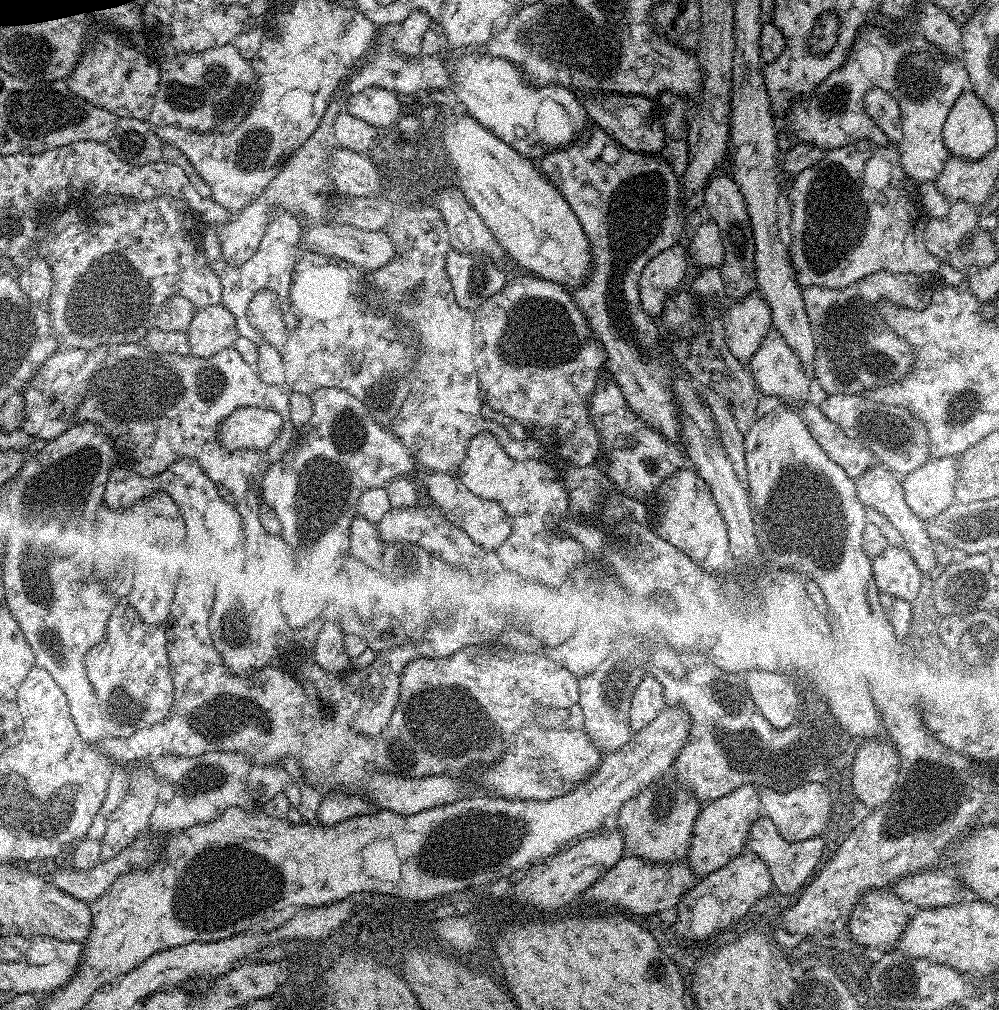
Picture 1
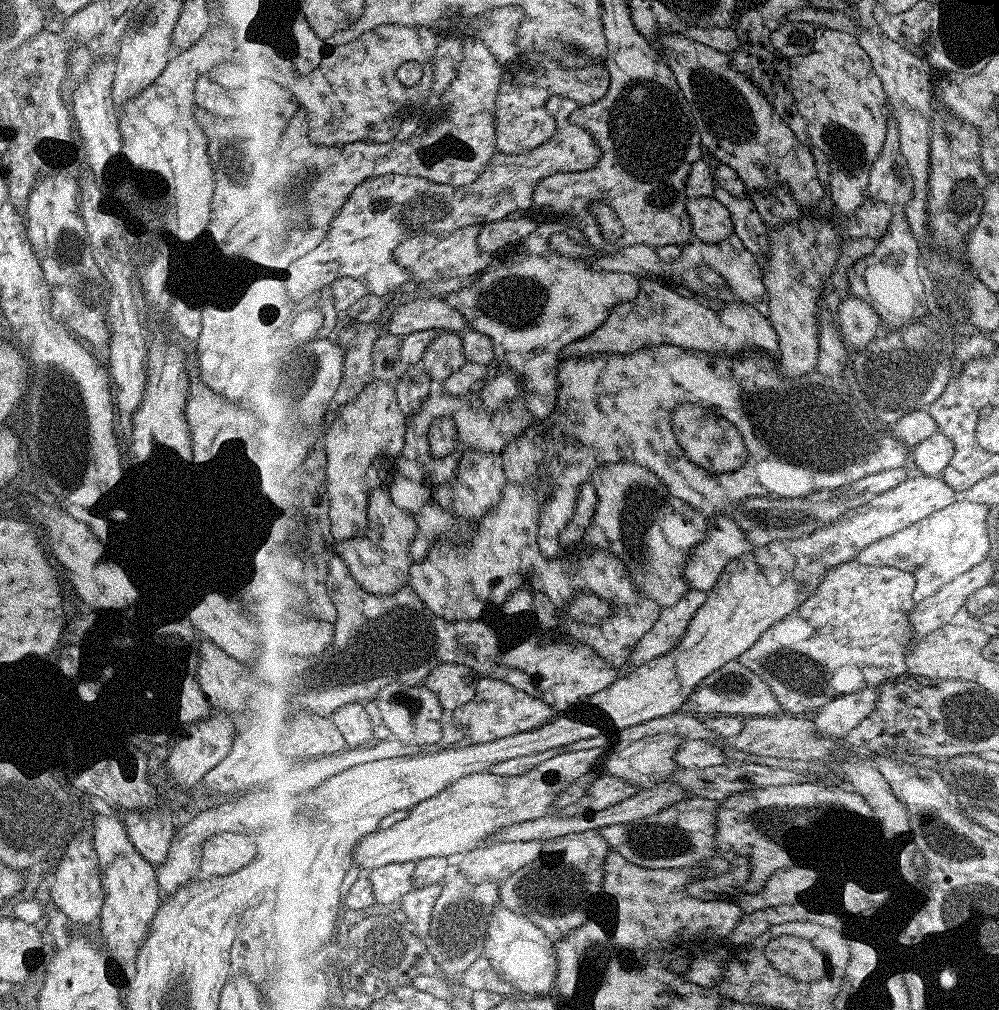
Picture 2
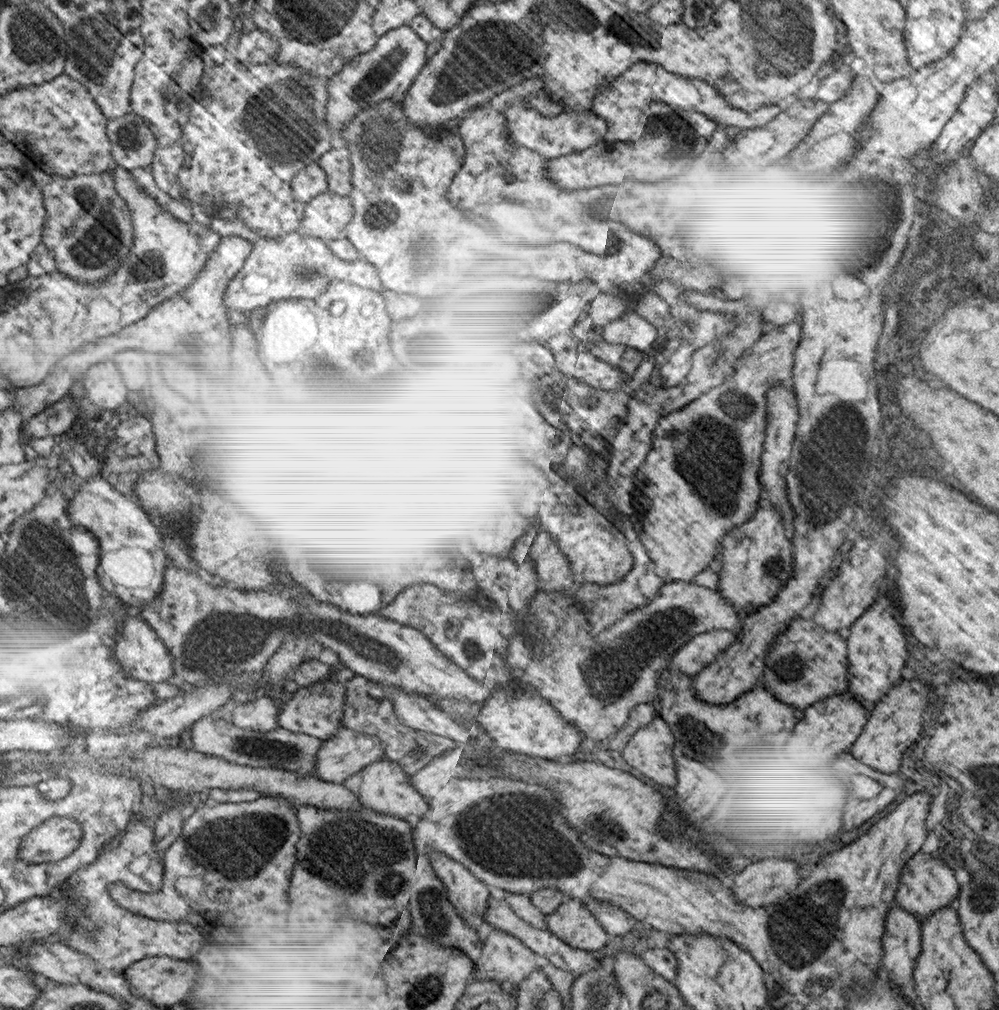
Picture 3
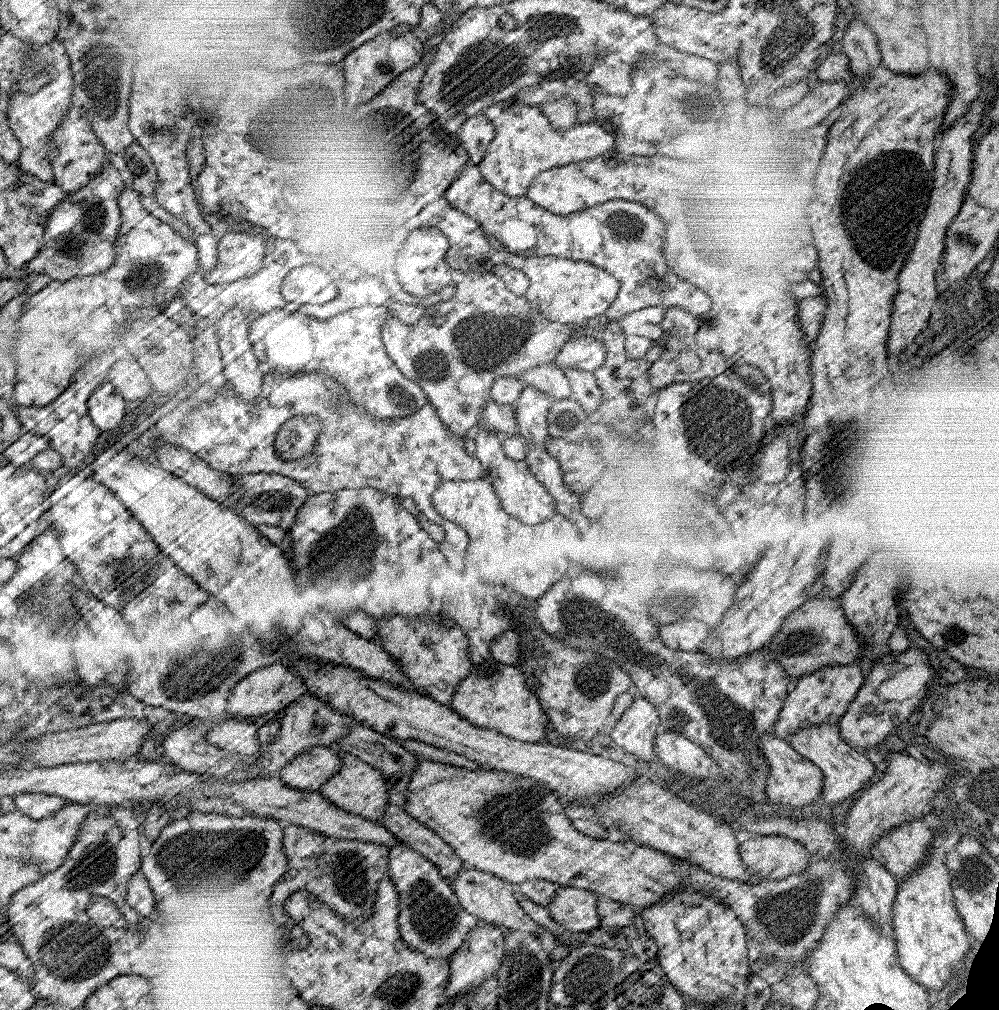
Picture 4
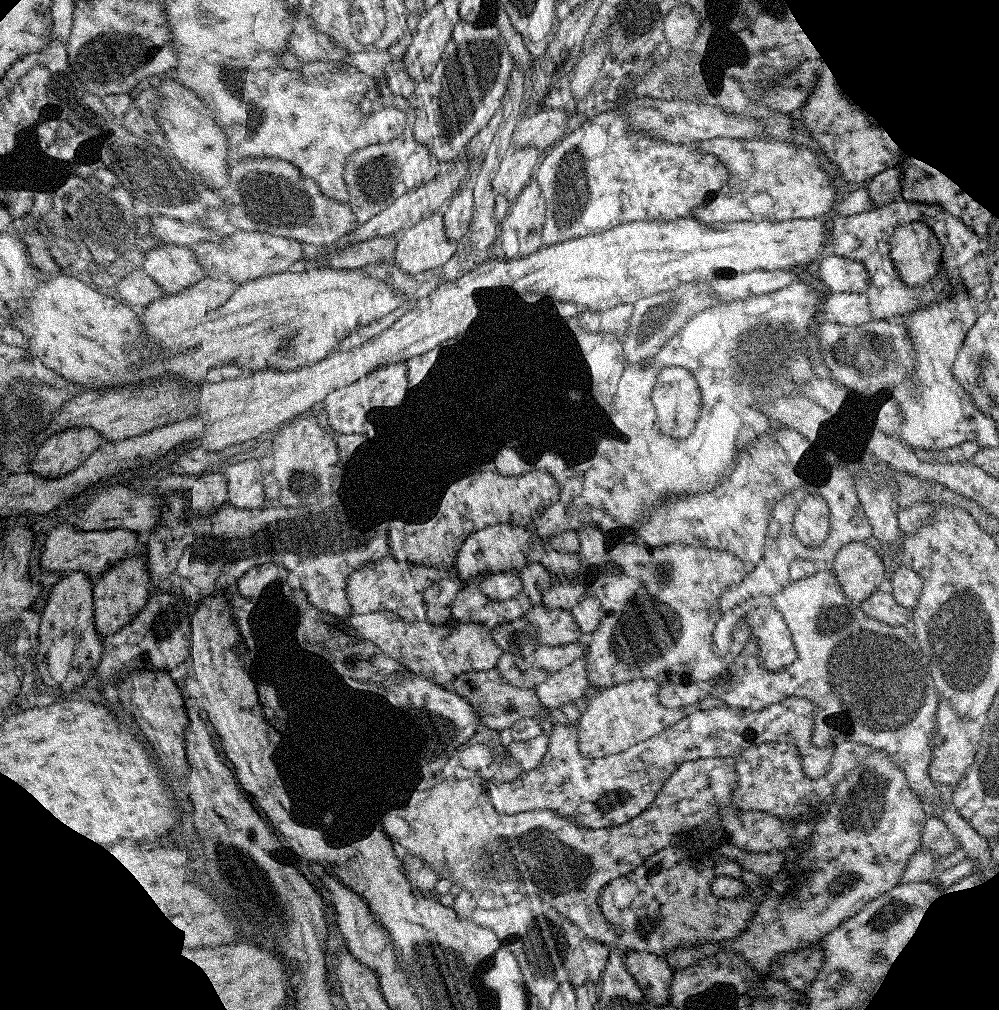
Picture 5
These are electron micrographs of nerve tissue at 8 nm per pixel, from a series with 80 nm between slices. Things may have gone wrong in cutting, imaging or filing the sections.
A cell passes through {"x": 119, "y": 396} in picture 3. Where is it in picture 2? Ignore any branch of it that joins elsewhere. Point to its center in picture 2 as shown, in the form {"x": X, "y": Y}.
{"x": 934, "y": 454}

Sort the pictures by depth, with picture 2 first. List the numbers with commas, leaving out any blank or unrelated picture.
2, 5, 4, 1, 3

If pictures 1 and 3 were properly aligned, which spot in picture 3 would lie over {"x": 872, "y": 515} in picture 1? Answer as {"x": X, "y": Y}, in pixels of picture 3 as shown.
{"x": 520, "y": 903}

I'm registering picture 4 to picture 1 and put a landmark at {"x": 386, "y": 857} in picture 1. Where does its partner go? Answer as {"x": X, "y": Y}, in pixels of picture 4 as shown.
{"x": 857, "y": 366}

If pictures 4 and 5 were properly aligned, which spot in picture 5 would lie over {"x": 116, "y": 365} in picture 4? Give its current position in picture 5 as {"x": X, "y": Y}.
{"x": 864, "y": 310}

